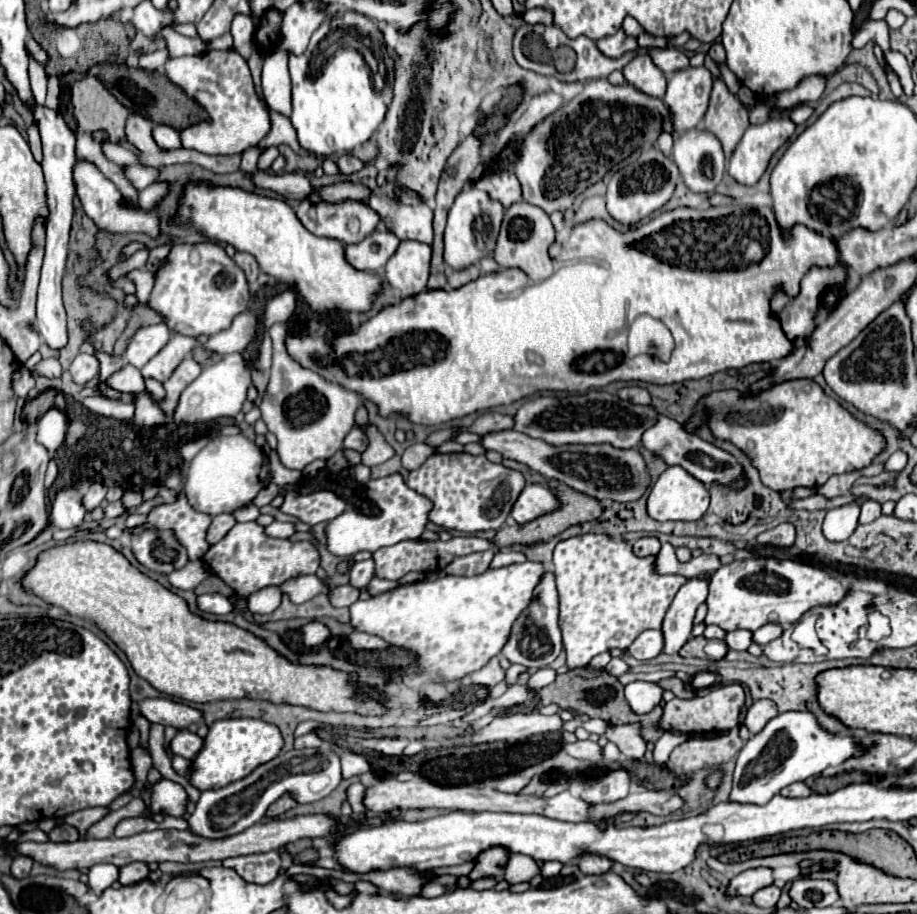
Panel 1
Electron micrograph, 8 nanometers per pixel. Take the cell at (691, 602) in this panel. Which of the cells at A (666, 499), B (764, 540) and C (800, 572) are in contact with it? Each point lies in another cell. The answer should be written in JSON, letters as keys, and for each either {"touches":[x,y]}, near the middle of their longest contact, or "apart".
{"A":"apart","B":"apart","C":{"touches":[708,590]}}

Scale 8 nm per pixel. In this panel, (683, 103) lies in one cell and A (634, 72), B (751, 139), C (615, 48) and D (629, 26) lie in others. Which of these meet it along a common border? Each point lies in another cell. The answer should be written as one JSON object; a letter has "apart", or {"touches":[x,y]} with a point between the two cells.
{"A":{"touches":[666,88]},"B":"apart","C":"apart","D":"apart"}

